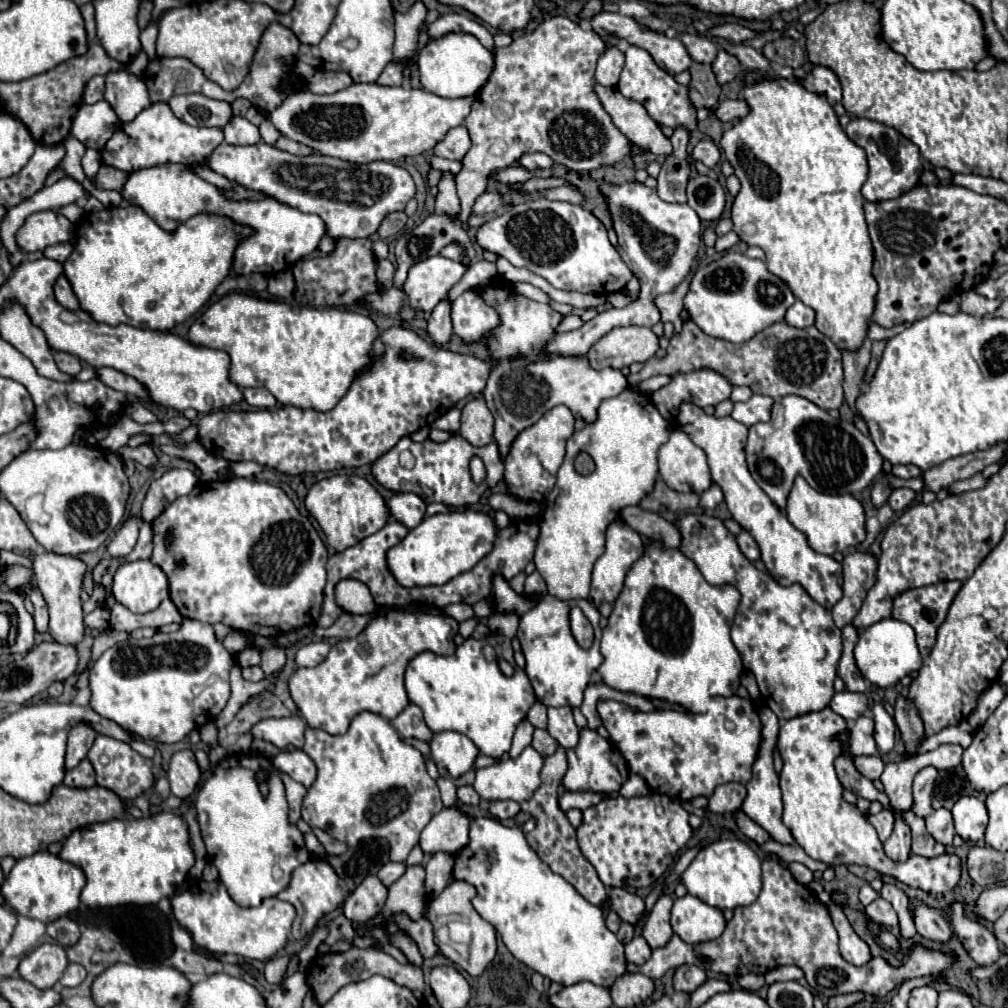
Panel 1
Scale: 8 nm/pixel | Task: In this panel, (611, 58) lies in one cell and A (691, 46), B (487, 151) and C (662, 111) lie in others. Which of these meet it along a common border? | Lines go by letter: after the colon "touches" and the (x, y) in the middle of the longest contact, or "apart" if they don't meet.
A: apart
B: touches (597, 63)
C: touches (621, 70)

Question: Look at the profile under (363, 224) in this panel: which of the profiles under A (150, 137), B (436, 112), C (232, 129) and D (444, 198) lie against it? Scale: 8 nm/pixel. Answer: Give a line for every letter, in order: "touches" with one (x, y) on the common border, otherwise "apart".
A: touches (213, 151)
B: touches (356, 162)
C: touches (242, 144)
D: apart

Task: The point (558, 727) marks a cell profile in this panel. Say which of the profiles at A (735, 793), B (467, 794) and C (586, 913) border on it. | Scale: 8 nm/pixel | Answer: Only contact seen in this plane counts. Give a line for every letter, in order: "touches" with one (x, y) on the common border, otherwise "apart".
A: apart
B: apart
C: apart

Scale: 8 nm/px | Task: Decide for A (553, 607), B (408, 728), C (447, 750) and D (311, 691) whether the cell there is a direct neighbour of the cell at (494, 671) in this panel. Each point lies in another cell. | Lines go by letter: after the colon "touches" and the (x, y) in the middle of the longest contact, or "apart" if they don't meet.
A: touches (531, 684)
B: touches (423, 716)
C: touches (463, 734)
D: touches (413, 658)

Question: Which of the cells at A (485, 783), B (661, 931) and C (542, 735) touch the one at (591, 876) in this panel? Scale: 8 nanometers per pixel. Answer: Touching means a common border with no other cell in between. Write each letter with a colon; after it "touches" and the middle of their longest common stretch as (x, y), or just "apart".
A: touches (540, 781)
B: apart
C: touches (552, 752)

